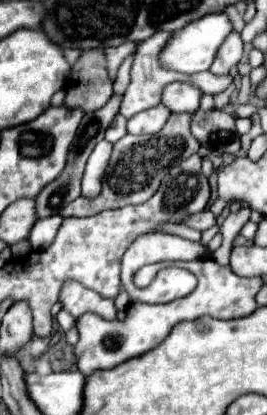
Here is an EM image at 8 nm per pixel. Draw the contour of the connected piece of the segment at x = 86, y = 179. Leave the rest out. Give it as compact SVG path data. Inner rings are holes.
M101 140L93 154L87 160L87 168L85 168L85 176L83 176L83 192L81 196L85 198L97 198L101 194L101 182L105 178L105 170L109 166L109 158L111 158L111 144L107 140Z

